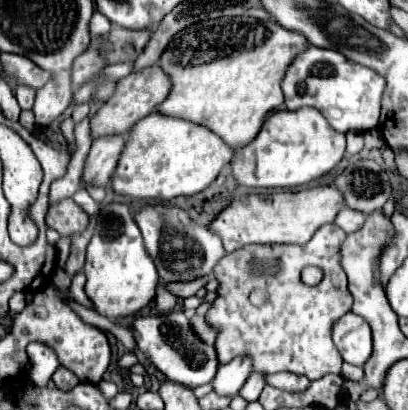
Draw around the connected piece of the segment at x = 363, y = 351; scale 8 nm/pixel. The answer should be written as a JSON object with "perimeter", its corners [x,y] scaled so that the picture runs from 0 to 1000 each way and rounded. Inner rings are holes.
{"perimeter":[[[868,761],[843,766],[814,805],[824,849],[833,854],[843,883],[868,893],[892,893],[912,863],[912,815],[892,776]]]}

